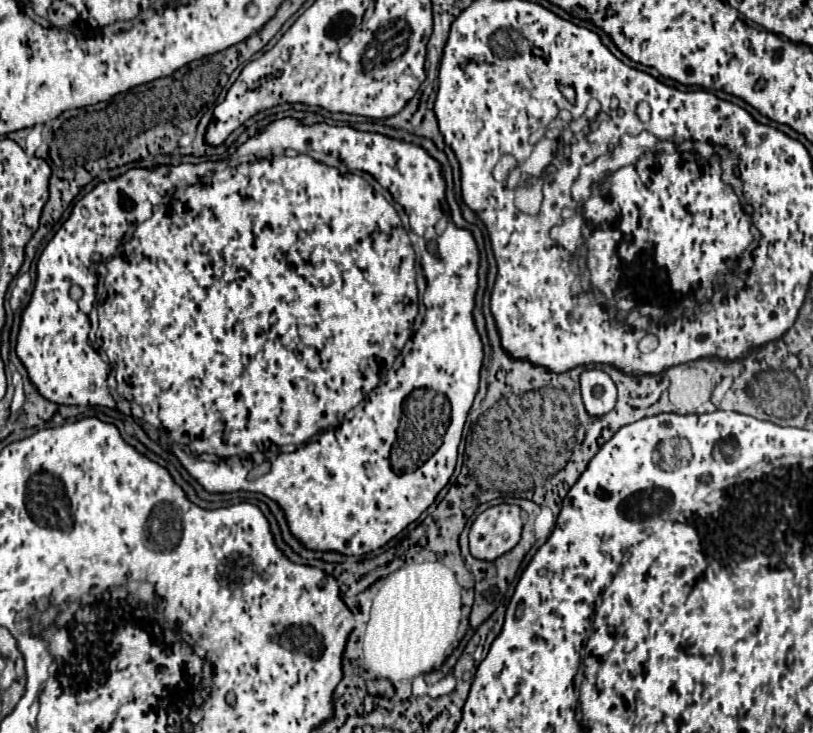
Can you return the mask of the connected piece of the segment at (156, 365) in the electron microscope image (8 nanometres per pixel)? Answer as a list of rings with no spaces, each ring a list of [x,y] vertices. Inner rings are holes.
[[[286,116],[286,118],[280,118],[280,120],[274,120],[274,122],[270,122],[270,124],[268,124],[268,126],[264,126],[264,128],[262,128],[262,130],[258,130],[258,132],[256,132],[256,134],[254,134],[254,136],[250,136],[250,138],[248,138],[248,140],[246,140],[246,142],[244,142],[244,144],[242,144],[242,146],[238,146],[238,148],[236,148],[236,152],[234,152],[234,154],[232,154],[232,156],[230,156],[230,158],[228,158],[228,160],[218,160],[218,162],[212,162],[212,160],[210,160],[210,162],[200,162],[200,164],[178,164],[178,166],[166,166],[166,164],[156,164],[156,166],[152,166],[152,168],[130,168],[130,170],[128,170],[128,172],[124,172],[124,174],[122,174],[122,176],[118,176],[118,178],[112,178],[112,180],[106,180],[106,182],[100,182],[100,184],[98,184],[98,186],[96,186],[96,188],[94,188],[94,190],[90,190],[90,192],[88,192],[88,194],[86,194],[86,196],[82,196],[82,198],[80,198],[80,200],[78,200],[78,202],[76,202],[76,204],[74,204],[74,208],[72,208],[72,212],[70,212],[70,216],[68,216],[68,220],[66,220],[66,222],[64,222],[64,224],[62,224],[62,226],[60,226],[60,230],[58,230],[58,232],[56,232],[56,234],[54,234],[54,238],[52,238],[52,240],[50,240],[50,242],[48,242],[48,244],[46,244],[46,248],[44,248],[44,250],[42,250],[42,254],[40,254],[40,260],[38,260],[38,266],[36,266],[36,282],[34,282],[34,290],[32,290],[32,296],[30,296],[30,302],[28,302],[28,304],[26,304],[26,308],[24,308],[24,310],[22,310],[22,322],[20,322],[20,330],[18,330],[18,342],[16,342],[16,354],[18,354],[18,358],[20,358],[20,362],[22,362],[22,364],[24,364],[24,368],[26,368],[26,372],[28,372],[28,378],[30,378],[30,382],[32,382],[32,384],[34,384],[34,386],[36,386],[36,390],[38,390],[38,392],[40,392],[40,394],[42,394],[42,396],[44,396],[44,398],[46,398],[46,400],[50,400],[50,402],[56,402],[56,404],[70,404],[70,406],[84,406],[84,408],[86,408],[86,406],[108,406],[108,408],[111,408],[111,409],[117,409],[117,410],[118,410],[118,411],[120,411],[120,412],[121,412],[121,413],[122,413],[122,401],[118,401],[118,400],[116,400],[116,398],[114,398],[114,396],[112,396],[112,393],[111,393],[111,391],[110,391],[110,390],[108,390],[108,384],[106,384],[106,362],[102,362],[102,360],[100,360],[100,356],[98,356],[98,352],[94,352],[94,350],[92,350],[92,344],[90,344],[90,340],[91,340],[91,341],[92,341],[92,342],[95,342],[95,341],[96,341],[96,336],[98,336],[98,338],[100,338],[100,340],[102,340],[102,350],[104,350],[104,351],[103,351],[103,360],[104,360],[104,361],[107,361],[107,356],[108,356],[108,364],[110,364],[110,368],[112,368],[112,370],[114,370],[114,372],[116,372],[116,394],[118,394],[118,396],[120,396],[120,398],[124,398],[124,400],[128,400],[128,402],[134,402],[134,404],[138,404],[138,406],[140,406],[140,408],[142,408],[142,412],[144,412],[144,422],[146,422],[146,424],[150,424],[150,426],[154,426],[154,428],[156,428],[156,430],[158,430],[158,434],[160,434],[160,436],[162,436],[162,438],[166,438],[166,440],[168,440],[168,442],[172,442],[172,444],[176,444],[176,445],[173,445],[173,446],[172,446],[172,447],[173,447],[173,453],[174,453],[174,455],[175,455],[175,456],[176,456],[176,457],[177,457],[177,458],[178,458],[178,460],[180,460],[180,463],[181,463],[181,464],[182,464],[182,466],[184,466],[184,468],[186,468],[186,470],[188,470],[188,472],[190,472],[190,476],[192,476],[192,478],[195,478],[195,479],[196,479],[196,480],[197,480],[197,481],[198,481],[198,482],[199,482],[199,483],[200,483],[200,484],[201,484],[201,485],[202,485],[202,487],[203,487],[203,488],[204,488],[204,489],[205,489],[205,490],[206,490],[206,491],[207,491],[207,492],[209,492],[209,493],[210,493],[210,494],[224,494],[224,492],[238,492],[238,490],[248,490],[248,492],[260,492],[260,494],[264,494],[264,496],[268,496],[268,498],[270,498],[270,500],[274,500],[274,502],[276,502],[276,504],[278,504],[278,506],[280,506],[280,508],[282,508],[282,512],[284,512],[284,516],[286,516],[286,522],[288,522],[288,528],[290,528],[290,532],[292,532],[292,536],[294,536],[294,538],[296,538],[296,540],[298,540],[298,542],[300,542],[300,544],[302,544],[302,546],[304,546],[304,548],[308,548],[308,550],[312,550],[312,552],[338,552],[338,554],[342,554],[342,556],[362,556],[362,554],[370,554],[370,552],[374,552],[374,550],[378,550],[378,548],[382,548],[382,546],[384,546],[384,544],[388,544],[388,542],[390,542],[390,540],[392,540],[392,538],[394,538],[394,536],[398,536],[398,534],[400,534],[400,532],[402,532],[402,530],[404,530],[404,528],[406,528],[406,526],[408,526],[408,524],[412,524],[412,522],[414,522],[414,520],[418,520],[418,518],[420,518],[420,514],[422,514],[422,512],[426,512],[426,510],[428,510],[428,506],[430,506],[430,504],[432,504],[432,502],[434,502],[434,500],[436,500],[436,496],[438,496],[438,492],[440,492],[440,490],[442,490],[442,488],[444,488],[444,486],[446,486],[446,484],[448,484],[448,480],[450,480],[450,476],[452,476],[452,472],[454,472],[454,466],[456,466],[456,462],[457,462],[457,458],[458,458],[458,447],[459,447],[459,444],[460,444],[460,442],[461,442],[461,439],[462,439],[462,428],[464,428],[464,422],[466,422],[466,416],[468,416],[468,410],[470,410],[470,406],[472,406],[472,402],[474,402],[474,396],[476,396],[476,392],[478,392],[478,382],[480,382],[480,368],[482,368],[482,362],[484,362],[484,344],[482,344],[482,338],[480,338],[480,334],[478,334],[478,330],[476,330],[476,320],[474,320],[474,314],[472,314],[472,312],[474,312],[474,306],[476,306],[476,300],[474,300],[474,298],[476,298],[476,292],[478,292],[478,268],[480,268],[480,252],[478,252],[478,246],[476,246],[476,240],[474,240],[474,234],[472,234],[472,232],[470,232],[470,230],[466,230],[466,228],[458,228],[458,226],[456,226],[456,224],[454,224],[454,222],[450,222],[450,224],[448,224],[448,228],[446,228],[446,230],[444,230],[444,232],[443,232],[443,228],[442,228],[442,227],[440,227],[440,228],[439,228],[439,227],[438,227],[438,229],[437,229],[437,232],[438,232],[438,233],[441,233],[441,232],[442,232],[442,234],[440,234],[440,236],[438,236],[438,234],[436,234],[436,230],[434,230],[434,226],[436,226],[436,224],[438,224],[438,222],[440,222],[440,220],[442,220],[442,192],[446,192],[446,180],[444,180],[444,174],[442,174],[442,164],[440,164],[440,162],[438,162],[438,160],[436,160],[436,158],[432,158],[432,156],[430,156],[430,154],[428,154],[428,150],[424,150],[424,148],[422,148],[422,146],[418,146],[418,144],[414,144],[414,142],[404,142],[404,140],[394,140],[394,138],[390,138],[390,136],[386,136],[386,134],[378,134],[378,132],[360,132],[360,130],[356,130],[356,128],[352,128],[352,126],[330,126],[330,124],[326,124],[326,122],[318,122],[318,124],[302,124],[302,122],[300,122],[300,120],[296,120],[296,118],[292,118],[292,116]],[[286,150],[292,150],[292,152],[296,152],[296,154],[294,154],[294,156],[288,156],[288,154],[286,154]],[[312,150],[314,150],[314,152],[322,152],[322,150],[326,150],[326,152],[330,152],[330,154],[340,154],[340,158],[342,158],[342,160],[344,160],[344,162],[346,162],[346,164],[348,164],[348,166],[350,166],[350,172],[346,172],[346,174],[344,174],[344,173],[343,173],[343,172],[345,172],[345,171],[346,171],[346,168],[345,168],[345,167],[344,167],[344,164],[343,164],[343,162],[342,162],[342,161],[340,161],[340,160],[337,160],[337,159],[335,159],[335,158],[334,158],[334,157],[333,157],[333,156],[331,156],[331,155],[327,155],[327,158],[325,158],[325,159],[324,159],[324,160],[321,160],[321,161],[319,161],[319,160],[318,160],[318,158],[317,158],[317,157],[316,157],[316,155],[315,155],[315,157],[314,157],[314,152],[313,152],[313,153],[312,153],[312,154],[310,154],[310,152],[312,152]],[[366,174],[370,174],[370,176],[374,176],[374,178],[376,178],[376,180],[378,180],[378,182],[380,182],[380,184],[382,184],[382,186],[384,186],[384,188],[386,188],[386,190],[388,190],[388,192],[390,192],[390,194],[392,194],[392,198],[394,198],[394,200],[396,200],[396,202],[398,202],[398,204],[400,204],[400,206],[402,206],[402,208],[404,208],[404,210],[406,210],[406,214],[408,214],[408,218],[410,218],[410,222],[408,222],[408,224],[410,224],[410,230],[412,230],[412,232],[411,232],[411,233],[410,233],[410,235],[409,235],[409,236],[408,236],[408,230],[406,230],[406,228],[404,228],[404,222],[402,222],[402,218],[400,218],[400,214],[398,214],[398,210],[396,210],[396,206],[394,206],[394,204],[392,204],[392,202],[390,202],[390,200],[388,200],[388,198],[386,198],[386,196],[384,196],[384,194],[380,194],[380,192],[376,192],[376,190],[378,190],[378,189],[379,189],[379,187],[380,187],[380,185],[379,185],[379,183],[378,183],[378,182],[377,182],[377,181],[376,181],[376,180],[374,180],[374,179],[373,179],[373,180],[372,180],[372,181],[371,181],[371,183],[372,183],[372,184],[370,184],[370,182],[368,182],[368,178],[366,178]],[[144,208],[152,208],[152,210],[150,210],[150,216],[148,216],[148,214],[144,214],[144,220],[142,220],[142,210],[144,210]],[[130,228],[134,228],[134,230],[132,230],[132,236],[131,236],[131,237],[130,237],[130,239],[129,239],[129,240],[128,240],[128,241],[127,241],[127,242],[126,242],[126,243],[124,243],[124,244],[123,244],[123,246],[122,246],[122,252],[120,252],[120,256],[114,256],[114,254],[116,254],[116,250],[114,250],[114,246],[118,246],[118,240],[120,240],[120,236],[122,236],[122,234],[124,234],[124,232],[128,232],[128,230],[130,230]],[[413,232],[416,232],[416,234],[418,234],[418,236],[420,236],[420,238],[422,238],[422,240],[424,240],[424,244],[426,244],[426,248],[424,248],[424,252],[422,252],[422,270],[424,270],[424,276],[426,276],[426,281],[425,281],[425,279],[424,279],[424,278],[423,278],[423,279],[421,279],[421,280],[416,280],[416,276],[418,276],[418,266],[416,266],[416,252],[414,252],[414,248],[415,248],[415,251],[419,251],[419,249],[420,249],[420,247],[421,247],[421,243],[420,243],[420,238],[419,238],[419,237],[418,237],[418,236],[417,236],[417,235],[416,235],[416,234],[415,234],[415,233],[413,233]],[[94,254],[100,254],[100,256],[101,256],[101,257],[102,257],[102,259],[104,259],[104,258],[108,258],[108,256],[112,256],[112,258],[110,258],[110,260],[106,260],[106,263],[105,263],[105,262],[101,262],[101,263],[100,263],[100,264],[98,264],[98,265],[97,265],[97,266],[96,266],[96,267],[95,267],[95,268],[93,268],[93,271],[94,271],[94,272],[95,272],[95,273],[96,273],[96,274],[97,274],[97,275],[98,275],[98,276],[99,276],[99,281],[98,281],[98,284],[97,284],[97,287],[96,287],[96,280],[98,280],[98,278],[96,278],[96,274],[92,274],[92,272],[90,272],[90,270],[92,270],[92,256],[94,256]],[[138,262],[144,262],[144,290],[142,290],[142,270],[138,270]],[[72,284],[78,284],[78,286],[80,286],[80,288],[82,288],[82,290],[84,290],[84,296],[82,296],[82,298],[80,298],[80,300],[78,300],[78,302],[74,302],[74,300],[72,300],[72,298],[70,298],[70,294],[68,294],[68,292],[70,292],[70,286],[72,286]],[[94,288],[96,288],[96,296],[102,296],[102,295],[103,295],[103,292],[106,292],[106,300],[104,300],[104,302],[102,302],[102,304],[100,304],[100,306],[98,306],[98,313],[97,313],[97,309],[96,309],[96,308],[93,308],[93,309],[92,309],[92,310],[91,310],[91,312],[90,312],[90,308],[92,308],[92,304],[94,304],[94,302],[96,302],[96,298],[94,298]],[[418,289],[419,289],[419,290],[422,290],[422,289],[424,289],[424,294],[422,294],[422,302],[424,302],[424,306],[426,306],[426,316],[424,316],[424,324],[422,324],[422,326],[420,326],[420,328],[418,328],[418,332],[416,332],[416,330],[414,330],[414,320],[416,320],[416,316],[418,316],[418,314],[420,314],[420,294],[418,294]],[[402,350],[404,350],[404,352],[405,352],[405,353],[408,353],[408,356],[406,356],[406,362],[404,362],[404,366],[402,366],[402,368],[400,368],[400,370],[398,370],[398,372],[396,372],[396,376],[394,376],[394,378],[390,378],[390,380],[388,380],[388,382],[386,382],[386,384],[382,384],[382,370],[384,370],[384,366],[386,366],[386,364],[390,364],[390,368],[392,368],[392,364],[394,364],[394,360],[396,360],[396,358],[398,358],[398,356],[400,356],[400,352],[402,352]],[[444,394],[446,394],[446,396],[448,396],[448,398],[450,398],[450,404],[452,404],[452,422],[450,422],[450,420],[448,420],[448,426],[450,426],[450,430],[446,430],[446,433],[445,433],[445,434],[444,434],[444,436],[443,436],[443,442],[442,442],[442,418],[446,418],[446,408],[448,408],[448,398],[446,398],[446,396],[444,396]],[[284,446],[296,446],[296,448],[298,448],[298,450],[294,450],[294,452],[288,452],[288,450],[286,450],[286,452],[284,452],[284,450],[282,450],[282,448],[284,448]],[[182,448],[186,448],[186,450],[190,450],[190,452],[192,452],[192,454],[190,454],[190,456],[188,456],[188,454],[184,454],[184,450],[183,450],[183,449],[182,449]],[[194,454],[214,454],[214,456],[218,456],[218,458],[220,458],[220,462],[218,462],[218,464],[214,464],[214,462],[206,462],[206,460],[202,460],[202,458],[198,458],[198,456],[194,456]],[[252,462],[254,462],[254,466],[258,466],[258,464],[262,464],[262,462],[270,462],[270,470],[268,470],[268,472],[266,472],[266,474],[262,474],[262,476],[258,476],[258,478],[252,478],[252,480],[248,480],[248,472],[250,472],[250,470],[252,470],[252,468],[254,468],[254,466],[252,466]]]

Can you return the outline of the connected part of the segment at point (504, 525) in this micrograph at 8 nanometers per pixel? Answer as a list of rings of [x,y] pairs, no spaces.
[[[492,506],[484,510],[470,528],[470,552],[480,560],[494,560],[518,544],[520,532],[520,506]]]

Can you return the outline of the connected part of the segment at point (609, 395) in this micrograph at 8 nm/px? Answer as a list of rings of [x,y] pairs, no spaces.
[[[598,368],[584,370],[580,374],[580,390],[584,406],[592,416],[602,416],[616,404],[616,384],[606,372]]]

